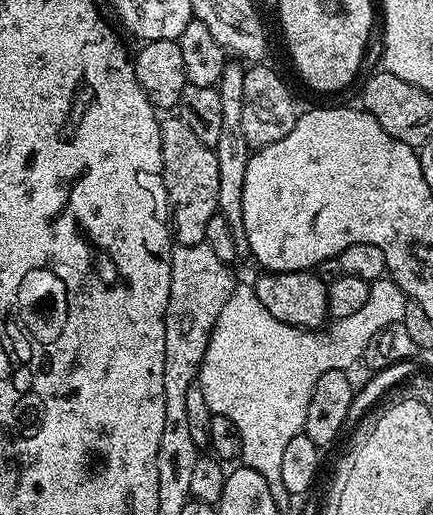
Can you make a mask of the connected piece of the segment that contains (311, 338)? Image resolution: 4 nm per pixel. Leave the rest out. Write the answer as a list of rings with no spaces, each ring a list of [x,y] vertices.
[[[396,280],[374,281],[369,286],[367,303],[363,303],[359,311],[336,318],[332,322],[333,326],[330,324],[324,331],[314,331],[300,329],[275,319],[275,315],[271,315],[271,311],[267,311],[267,307],[259,303],[257,290],[252,284],[238,284],[231,299],[227,299],[226,305],[223,306],[223,311],[219,311],[219,319],[215,319],[213,324],[207,351],[203,355],[199,384],[203,391],[203,399],[207,399],[210,413],[227,415],[227,419],[231,419],[231,423],[239,427],[240,460],[253,461],[254,469],[261,467],[257,459],[283,459],[283,450],[287,443],[291,443],[291,439],[295,439],[295,435],[304,430],[307,403],[311,403],[311,391],[315,391],[315,383],[319,383],[320,377],[327,371],[352,370],[352,365],[356,361],[358,364],[364,358],[371,335],[383,331],[383,327],[402,324],[408,299],[405,292],[397,286]]]

